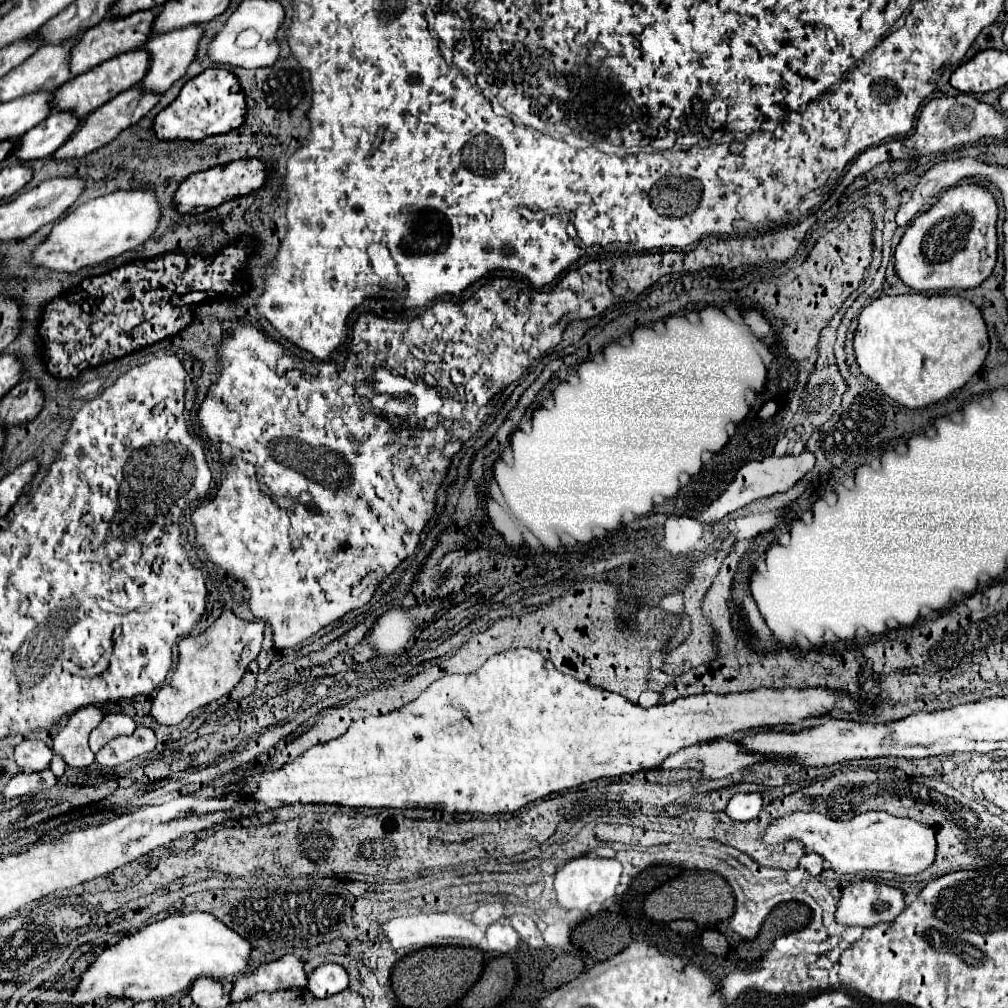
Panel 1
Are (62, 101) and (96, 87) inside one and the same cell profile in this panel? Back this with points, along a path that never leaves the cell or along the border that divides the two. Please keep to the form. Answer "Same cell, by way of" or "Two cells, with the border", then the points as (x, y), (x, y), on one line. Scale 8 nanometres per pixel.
Same cell, by way of (84, 88)

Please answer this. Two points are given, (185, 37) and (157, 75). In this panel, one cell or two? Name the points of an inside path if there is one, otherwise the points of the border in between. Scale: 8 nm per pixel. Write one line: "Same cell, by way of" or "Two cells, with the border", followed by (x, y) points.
Same cell, by way of (169, 57)

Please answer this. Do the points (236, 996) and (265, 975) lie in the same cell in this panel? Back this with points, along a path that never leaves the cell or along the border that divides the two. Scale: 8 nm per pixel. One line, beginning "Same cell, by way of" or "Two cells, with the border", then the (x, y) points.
Same cell, by way of (250, 982)

